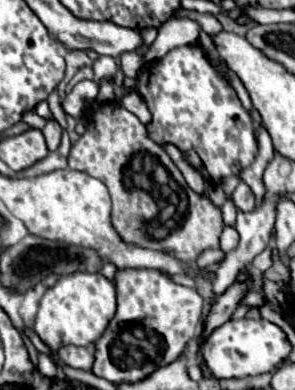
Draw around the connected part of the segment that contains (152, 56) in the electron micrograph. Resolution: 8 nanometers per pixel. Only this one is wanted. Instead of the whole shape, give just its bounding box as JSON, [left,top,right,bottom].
[144,18,200,62]

